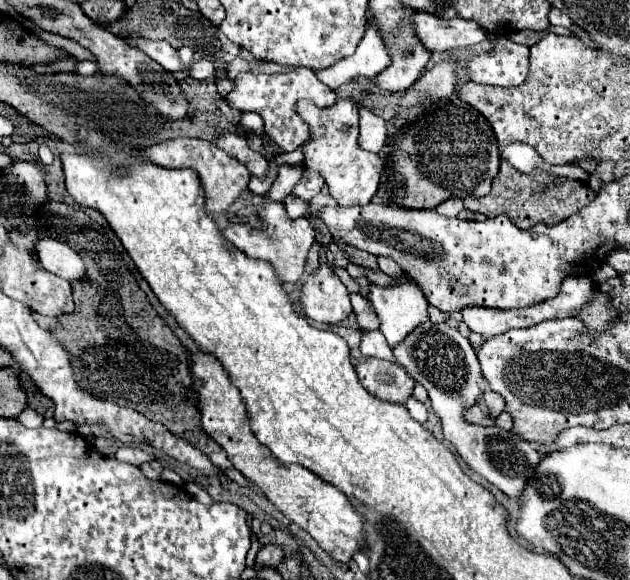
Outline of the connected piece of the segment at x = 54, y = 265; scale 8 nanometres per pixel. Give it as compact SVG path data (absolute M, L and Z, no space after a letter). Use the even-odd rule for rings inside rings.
M43 238L35 248L35 256L45 270L57 274L65 280L83 280L85 278L85 264L77 252L73 252L67 244Z

